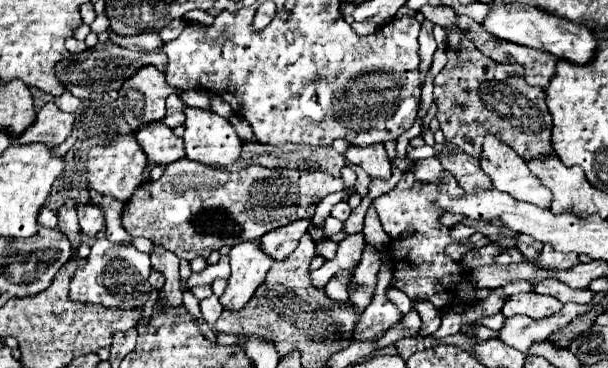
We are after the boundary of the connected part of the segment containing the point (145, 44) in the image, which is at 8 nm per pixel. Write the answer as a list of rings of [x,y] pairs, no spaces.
[[[109,30],[109,38],[119,44],[119,46],[125,46],[125,48],[131,48],[131,50],[145,50],[145,52],[151,52],[151,50],[157,50],[157,48],[163,48],[163,40],[159,40],[157,34],[139,34],[139,36],[129,36],[129,38],[123,38],[123,36],[117,36]]]

